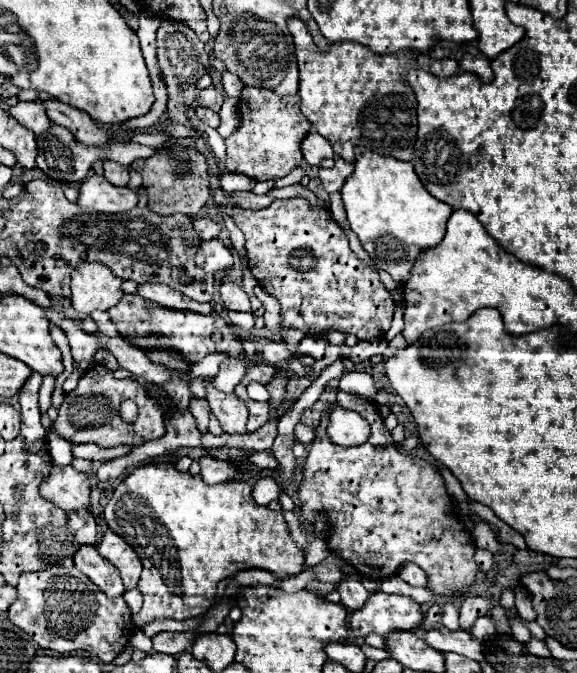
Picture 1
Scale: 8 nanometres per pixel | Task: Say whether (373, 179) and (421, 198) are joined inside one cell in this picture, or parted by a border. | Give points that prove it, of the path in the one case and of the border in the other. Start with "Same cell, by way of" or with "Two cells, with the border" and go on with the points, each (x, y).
Same cell, by way of (397, 191)

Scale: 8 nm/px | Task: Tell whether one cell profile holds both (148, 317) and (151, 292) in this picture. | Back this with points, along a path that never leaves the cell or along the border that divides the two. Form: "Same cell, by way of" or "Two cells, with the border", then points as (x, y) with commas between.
Two cells, with the border (136, 293), (138, 296), (141, 296), (141, 299), (144, 299), (147, 303), (152, 303), (155, 307), (204, 315)

